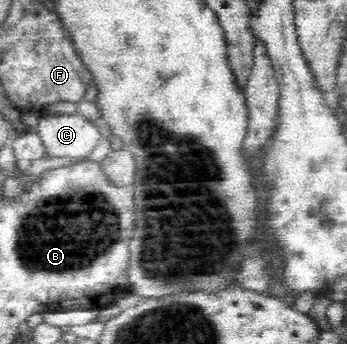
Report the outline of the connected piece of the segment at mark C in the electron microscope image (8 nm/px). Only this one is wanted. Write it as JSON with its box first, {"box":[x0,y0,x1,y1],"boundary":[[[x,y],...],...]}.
{"box":[37,114,105,160],"boundary":[[[47,114],[39,118],[37,128],[46,144],[47,157],[84,160],[105,136],[105,130],[79,114]]]}

